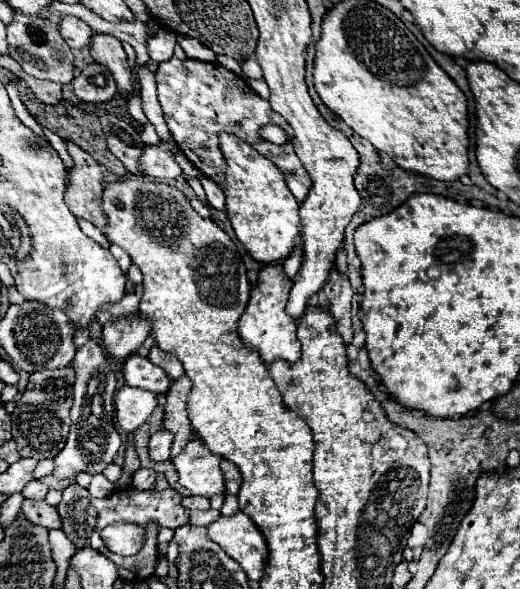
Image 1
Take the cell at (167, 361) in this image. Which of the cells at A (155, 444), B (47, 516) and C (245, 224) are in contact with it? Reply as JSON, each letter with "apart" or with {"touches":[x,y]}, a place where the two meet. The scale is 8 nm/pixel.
{"A":"apart","B":"apart","C":"apart"}

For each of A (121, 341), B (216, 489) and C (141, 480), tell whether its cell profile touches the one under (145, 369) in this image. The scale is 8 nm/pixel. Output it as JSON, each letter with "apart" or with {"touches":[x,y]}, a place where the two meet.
{"A":{"touches":[126,359]},"B":"apart","C":"apart"}

